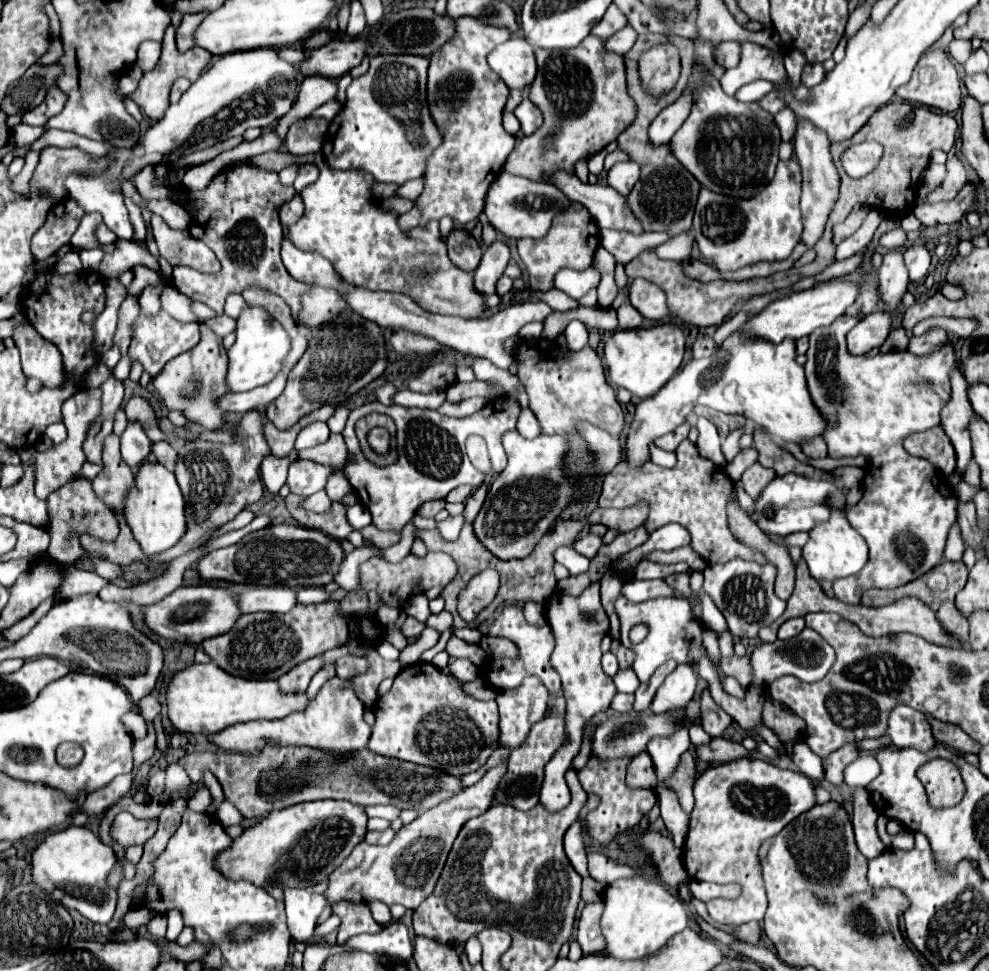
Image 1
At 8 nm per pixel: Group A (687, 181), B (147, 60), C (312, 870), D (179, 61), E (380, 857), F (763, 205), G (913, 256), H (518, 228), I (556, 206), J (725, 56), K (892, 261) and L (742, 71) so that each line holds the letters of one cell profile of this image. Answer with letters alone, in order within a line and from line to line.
A
B
C
D
E
F
G
H I
J
K
L

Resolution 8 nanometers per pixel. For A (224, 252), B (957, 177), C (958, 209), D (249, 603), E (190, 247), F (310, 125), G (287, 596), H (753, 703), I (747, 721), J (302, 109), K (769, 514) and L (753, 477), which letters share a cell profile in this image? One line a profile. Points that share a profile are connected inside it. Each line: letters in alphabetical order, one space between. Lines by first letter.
A
B
C
D G
E
F
H I
J
K
L

